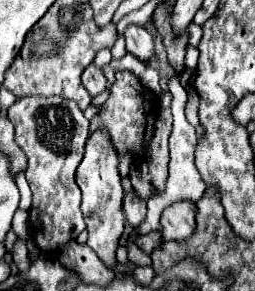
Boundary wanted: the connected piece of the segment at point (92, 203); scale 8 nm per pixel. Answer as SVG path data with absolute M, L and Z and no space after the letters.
M97 128L85 144L85 156L77 168L77 184L83 192L83 218L89 232L89 248L99 256L99 260L105 266L113 266L115 250L119 246L119 238L123 234L123 188L121 188L121 176L117 170L117 150L113 148L113 142L109 134L103 128Z

